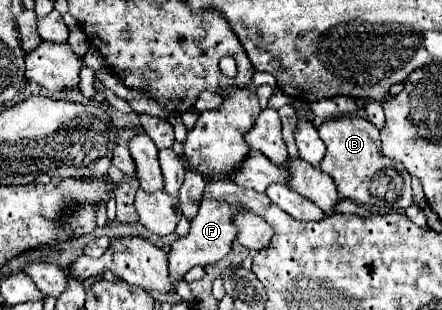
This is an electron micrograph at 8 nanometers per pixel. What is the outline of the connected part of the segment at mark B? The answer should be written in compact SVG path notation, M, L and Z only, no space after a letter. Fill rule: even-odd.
M343 115L325 121L319 127L319 137L327 145L327 153L321 161L321 171L331 175L341 197L355 201L357 205L371 205L377 209L407 209L417 205L411 195L411 175L403 163L397 163L381 153L379 129L369 119L359 115Z

